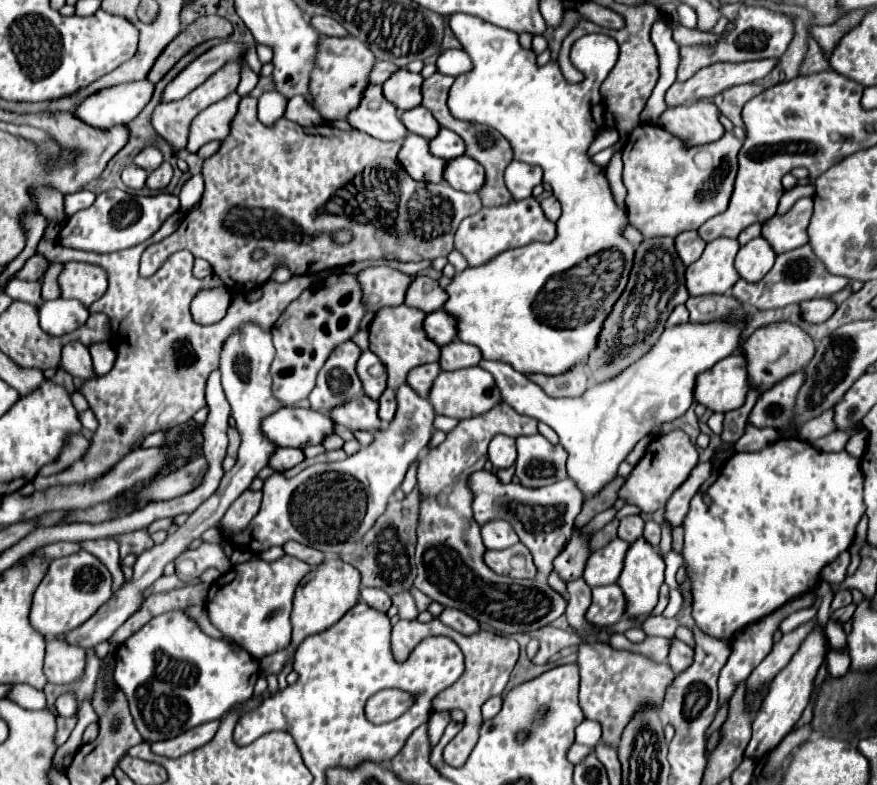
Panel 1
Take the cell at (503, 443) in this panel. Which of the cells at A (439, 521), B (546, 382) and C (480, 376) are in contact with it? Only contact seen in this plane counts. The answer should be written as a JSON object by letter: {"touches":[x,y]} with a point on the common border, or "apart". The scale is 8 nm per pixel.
{"A":{"touches":[493,437]},"B":"apart","C":"apart"}

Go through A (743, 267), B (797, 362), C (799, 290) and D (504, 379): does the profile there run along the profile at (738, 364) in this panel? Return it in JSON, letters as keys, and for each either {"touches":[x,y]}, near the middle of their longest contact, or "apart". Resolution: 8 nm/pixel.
{"A":"apart","B":{"touches":[747,368]},"C":"apart","D":{"touches":[706,371]}}

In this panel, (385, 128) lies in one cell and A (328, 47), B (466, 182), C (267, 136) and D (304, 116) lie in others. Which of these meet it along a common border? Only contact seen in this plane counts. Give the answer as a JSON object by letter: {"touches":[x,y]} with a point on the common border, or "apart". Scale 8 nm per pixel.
{"A":{"touches":[359,101]},"B":"apart","C":{"touches":[375,137]},"D":"apart"}

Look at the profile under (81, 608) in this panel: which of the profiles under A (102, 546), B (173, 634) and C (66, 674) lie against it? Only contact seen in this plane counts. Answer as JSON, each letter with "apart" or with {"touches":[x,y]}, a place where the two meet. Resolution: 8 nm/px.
{"A":{"touches":[103,565]},"B":"apart","C":{"touches":[52,637]}}

